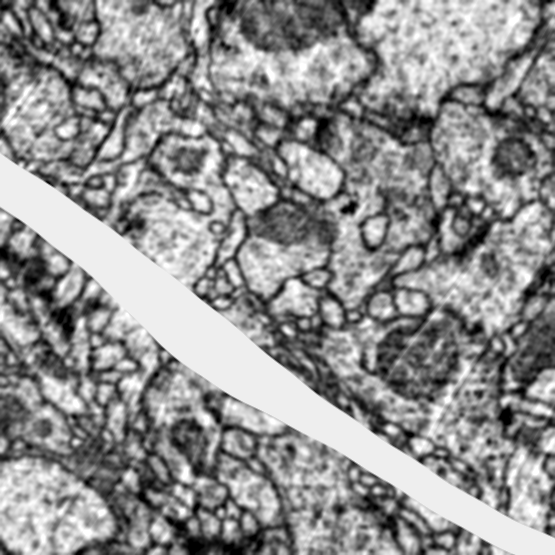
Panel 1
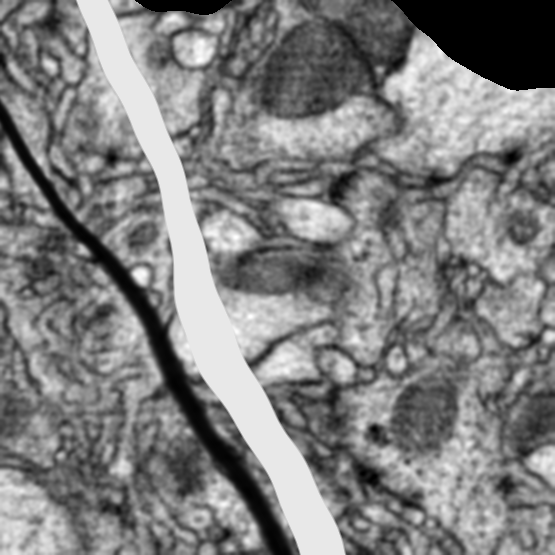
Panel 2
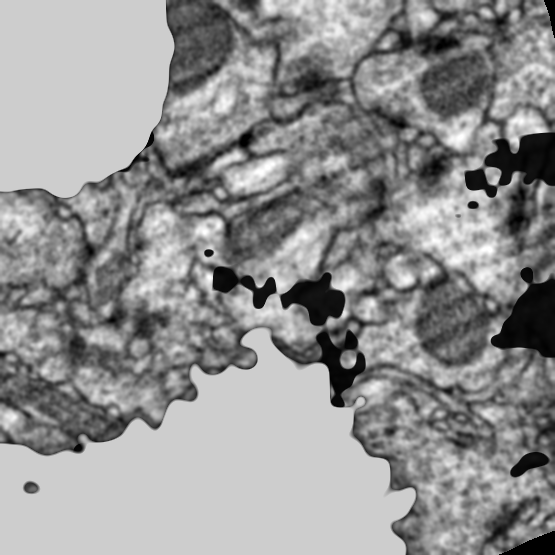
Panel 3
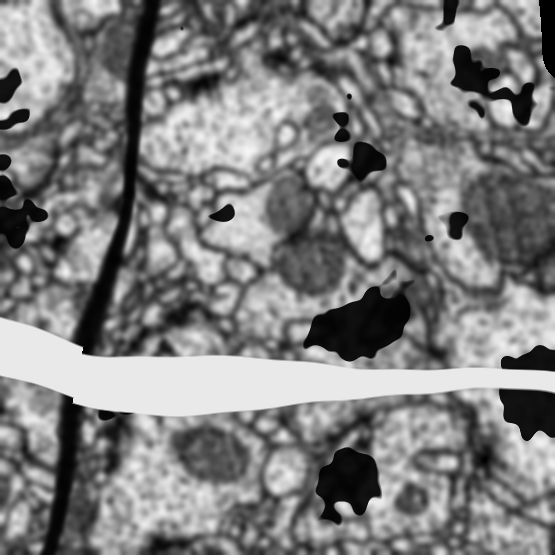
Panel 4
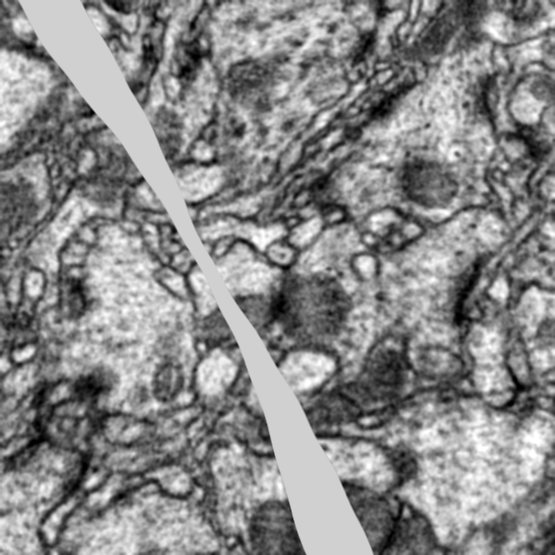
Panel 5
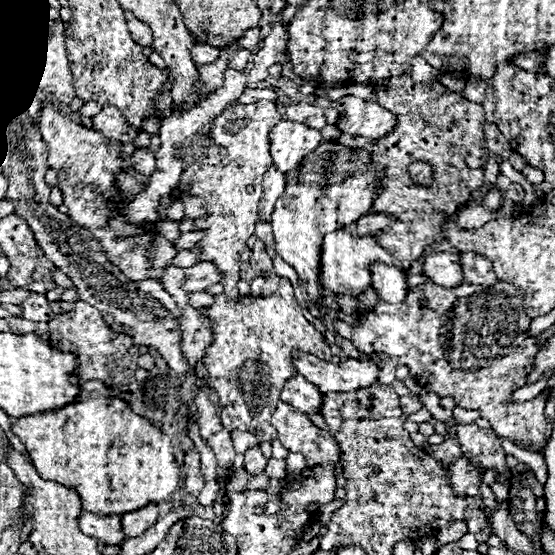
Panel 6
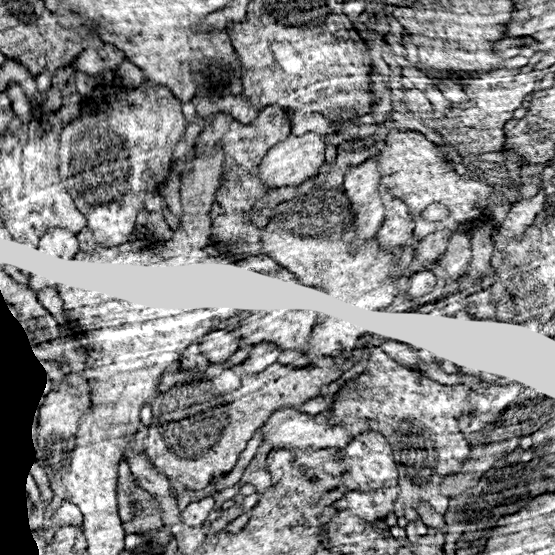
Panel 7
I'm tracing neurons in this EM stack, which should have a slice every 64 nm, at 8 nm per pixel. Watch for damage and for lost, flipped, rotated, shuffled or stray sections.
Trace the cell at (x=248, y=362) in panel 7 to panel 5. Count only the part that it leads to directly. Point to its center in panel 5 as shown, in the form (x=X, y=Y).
(x=301, y=234)

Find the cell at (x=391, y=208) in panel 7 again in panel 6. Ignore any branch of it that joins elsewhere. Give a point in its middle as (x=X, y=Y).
(x=274, y=185)

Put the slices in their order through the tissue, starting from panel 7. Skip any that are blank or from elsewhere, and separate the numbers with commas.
7, 3, 6, 1, 2, 4, 5

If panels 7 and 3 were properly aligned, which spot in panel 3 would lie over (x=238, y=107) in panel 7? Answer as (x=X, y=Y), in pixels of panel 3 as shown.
(x=295, y=104)

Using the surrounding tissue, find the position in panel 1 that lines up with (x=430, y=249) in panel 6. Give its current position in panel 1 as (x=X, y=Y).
(x=372, y=292)

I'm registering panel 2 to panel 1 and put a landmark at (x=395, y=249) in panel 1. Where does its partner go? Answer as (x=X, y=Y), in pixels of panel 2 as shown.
(x=404, y=301)

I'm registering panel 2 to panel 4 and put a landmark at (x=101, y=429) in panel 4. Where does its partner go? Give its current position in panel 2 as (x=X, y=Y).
(x=380, y=501)

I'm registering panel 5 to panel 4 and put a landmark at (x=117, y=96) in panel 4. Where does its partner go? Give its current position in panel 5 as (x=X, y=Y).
(x=42, y=186)

